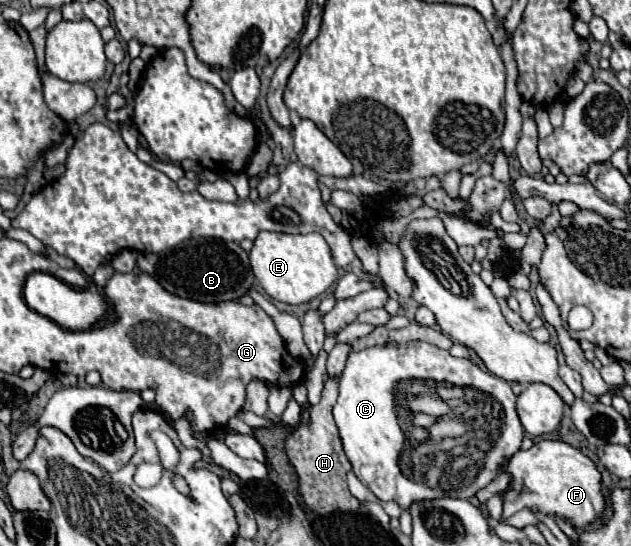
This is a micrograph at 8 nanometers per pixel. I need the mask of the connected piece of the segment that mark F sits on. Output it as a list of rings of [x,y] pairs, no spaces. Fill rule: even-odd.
[[[540,441],[528,451],[518,451],[502,471],[512,475],[512,483],[504,493],[504,517],[528,507],[532,511],[542,511],[550,517],[564,517],[576,527],[584,527],[600,517],[604,511],[604,497],[600,485],[600,471],[596,465],[582,455],[578,449],[564,441]]]

